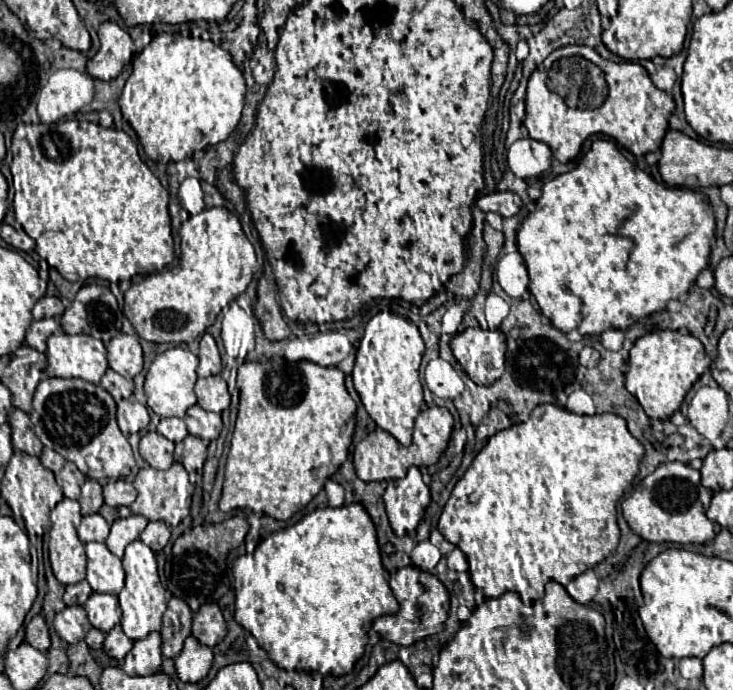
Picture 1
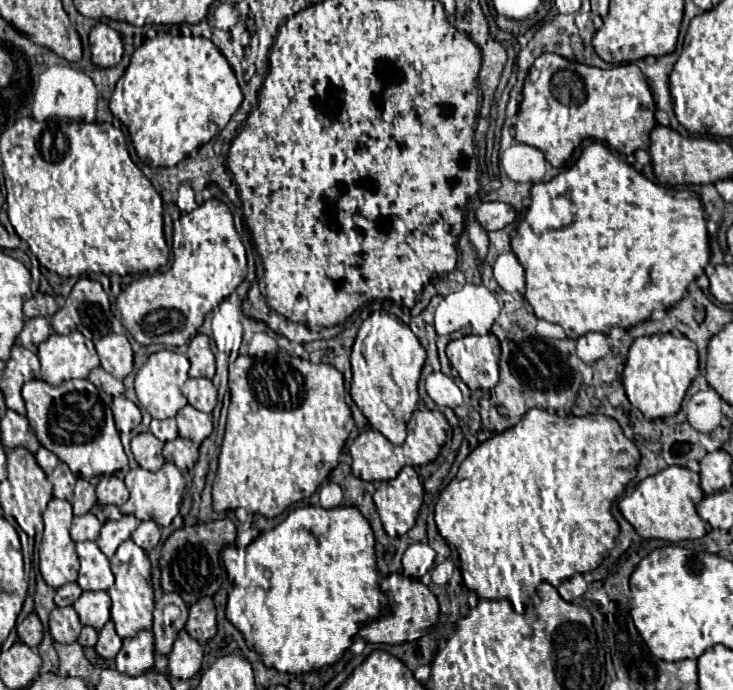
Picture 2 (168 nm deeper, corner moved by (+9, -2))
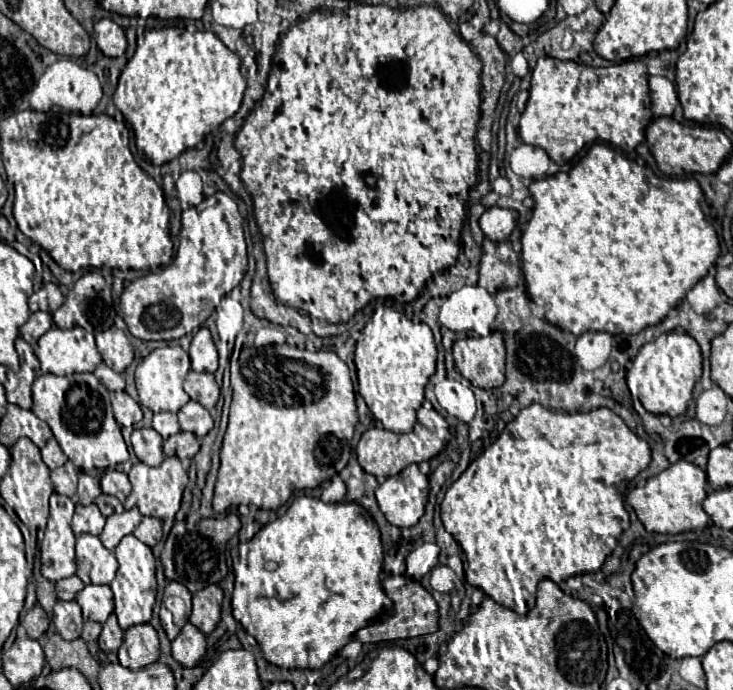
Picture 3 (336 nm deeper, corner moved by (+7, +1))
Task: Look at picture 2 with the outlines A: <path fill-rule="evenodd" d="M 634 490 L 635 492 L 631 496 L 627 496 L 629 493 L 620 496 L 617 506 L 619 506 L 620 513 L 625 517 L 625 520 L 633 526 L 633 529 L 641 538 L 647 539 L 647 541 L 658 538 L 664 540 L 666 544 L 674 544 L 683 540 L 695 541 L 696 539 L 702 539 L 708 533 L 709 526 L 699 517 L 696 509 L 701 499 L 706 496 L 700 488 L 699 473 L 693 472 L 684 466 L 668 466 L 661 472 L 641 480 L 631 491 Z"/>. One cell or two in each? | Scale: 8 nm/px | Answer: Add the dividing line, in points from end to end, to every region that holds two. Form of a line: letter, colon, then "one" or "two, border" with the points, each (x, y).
A: one

